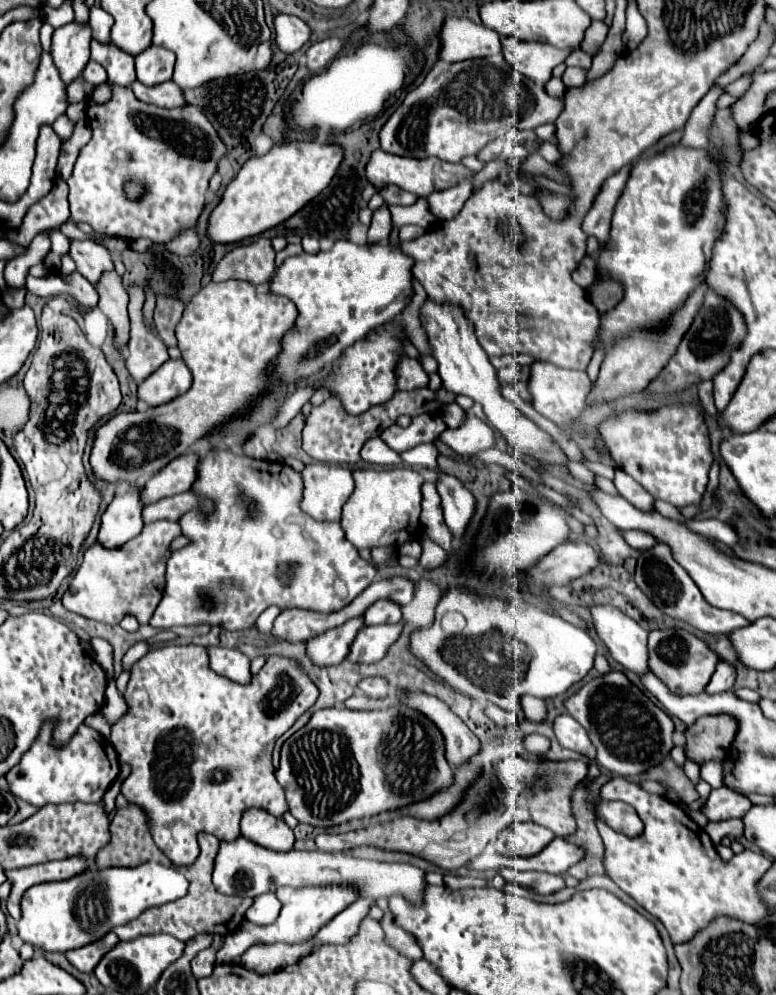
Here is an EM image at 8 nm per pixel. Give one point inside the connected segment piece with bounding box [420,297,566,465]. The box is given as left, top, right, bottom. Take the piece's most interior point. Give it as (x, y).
(463, 365)

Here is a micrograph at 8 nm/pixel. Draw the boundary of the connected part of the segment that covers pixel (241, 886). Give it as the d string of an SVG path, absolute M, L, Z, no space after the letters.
M238 837L232 843L220 843L220 851L214 867L214 885L220 893L256 897L268 891L276 891L280 885L290 887L326 887L326 885L352 885L358 897L392 897L402 895L412 905L422 903L422 893L426 889L426 875L422 869L408 863L380 863L370 859L360 859L350 853L324 853L324 851L286 851L276 853L254 845L252 841Z

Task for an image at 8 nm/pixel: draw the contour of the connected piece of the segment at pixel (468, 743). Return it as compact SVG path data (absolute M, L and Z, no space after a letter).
M408 691L402 699L402 703L408 703L410 707L426 713L430 721L442 729L442 735L446 737L446 759L450 765L460 767L480 751L480 741L478 737L462 723L460 717L456 717L450 707L440 701L438 697L418 693L418 691Z

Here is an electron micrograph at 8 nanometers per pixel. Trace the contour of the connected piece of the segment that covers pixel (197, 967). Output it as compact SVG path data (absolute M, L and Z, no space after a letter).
M212 935L212 945L202 949L194 959L192 959L192 975L196 979L200 977L206 977L212 973L212 967L214 967L214 959L216 959L216 951L224 945L224 937L222 935Z

